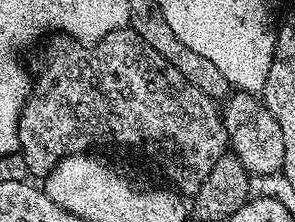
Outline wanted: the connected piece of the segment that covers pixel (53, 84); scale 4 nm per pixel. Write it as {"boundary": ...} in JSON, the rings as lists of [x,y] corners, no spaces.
{"boundary":[[[129,28],[109,32],[99,42],[82,44],[74,38],[55,36],[47,46],[47,63],[34,79],[31,93],[19,117],[19,149],[28,175],[46,176],[53,167],[70,154],[90,151],[91,146],[107,146],[116,142],[119,146],[136,146],[144,150],[159,165],[159,170],[168,178],[170,185],[180,195],[194,196],[201,184],[209,177],[213,164],[228,153],[227,130],[216,103],[205,92],[193,88],[161,56],[153,52],[137,32]]]}

